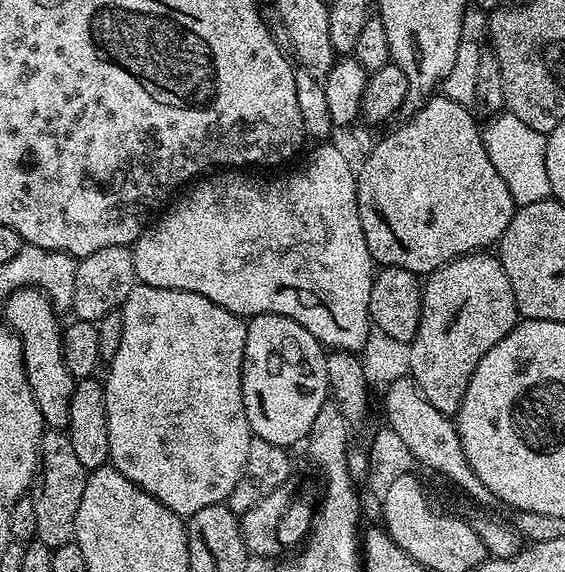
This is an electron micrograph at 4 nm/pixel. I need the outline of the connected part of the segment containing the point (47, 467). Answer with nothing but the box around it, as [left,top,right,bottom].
[30,429,89,548]

